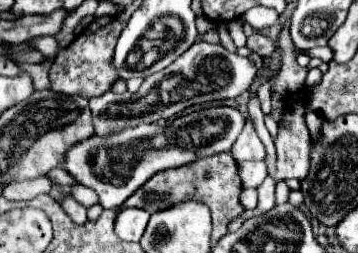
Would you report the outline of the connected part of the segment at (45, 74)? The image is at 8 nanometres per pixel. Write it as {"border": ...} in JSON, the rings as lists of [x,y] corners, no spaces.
{"border":[[[57,52],[53,56],[49,56],[49,60],[45,60],[45,64],[19,64],[21,70],[25,70],[31,78],[33,78],[33,88],[35,90],[49,90],[49,66],[53,64]]]}

